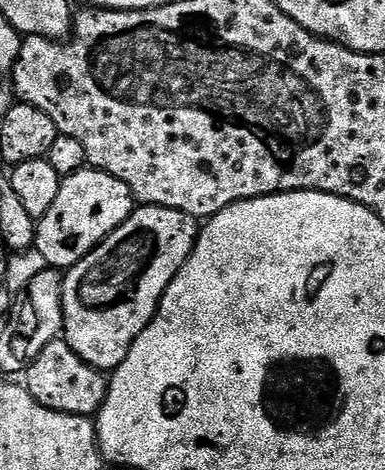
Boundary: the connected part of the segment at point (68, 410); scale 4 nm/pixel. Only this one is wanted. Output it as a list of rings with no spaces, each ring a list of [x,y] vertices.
[[[57,338],[48,342],[29,368],[24,372],[24,386],[48,410],[56,410],[73,416],[93,417],[102,408],[108,383],[107,373],[81,360],[66,344],[65,339]]]

